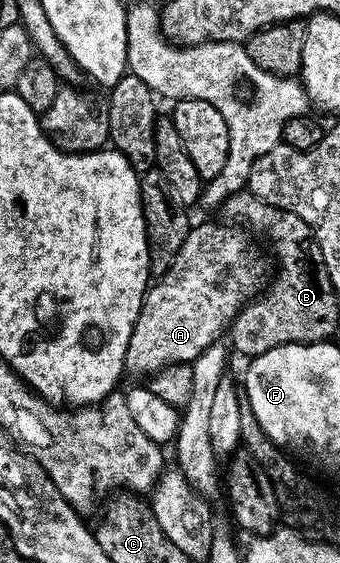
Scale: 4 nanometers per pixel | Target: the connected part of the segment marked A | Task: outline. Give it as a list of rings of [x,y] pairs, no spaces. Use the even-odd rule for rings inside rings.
[[[220,224],[195,225],[182,242],[178,258],[170,262],[170,270],[145,292],[126,346],[124,370],[129,377],[148,378],[172,364],[196,360],[206,346],[217,343],[231,329],[232,319],[265,287],[268,268],[259,250],[248,244],[249,233]]]

